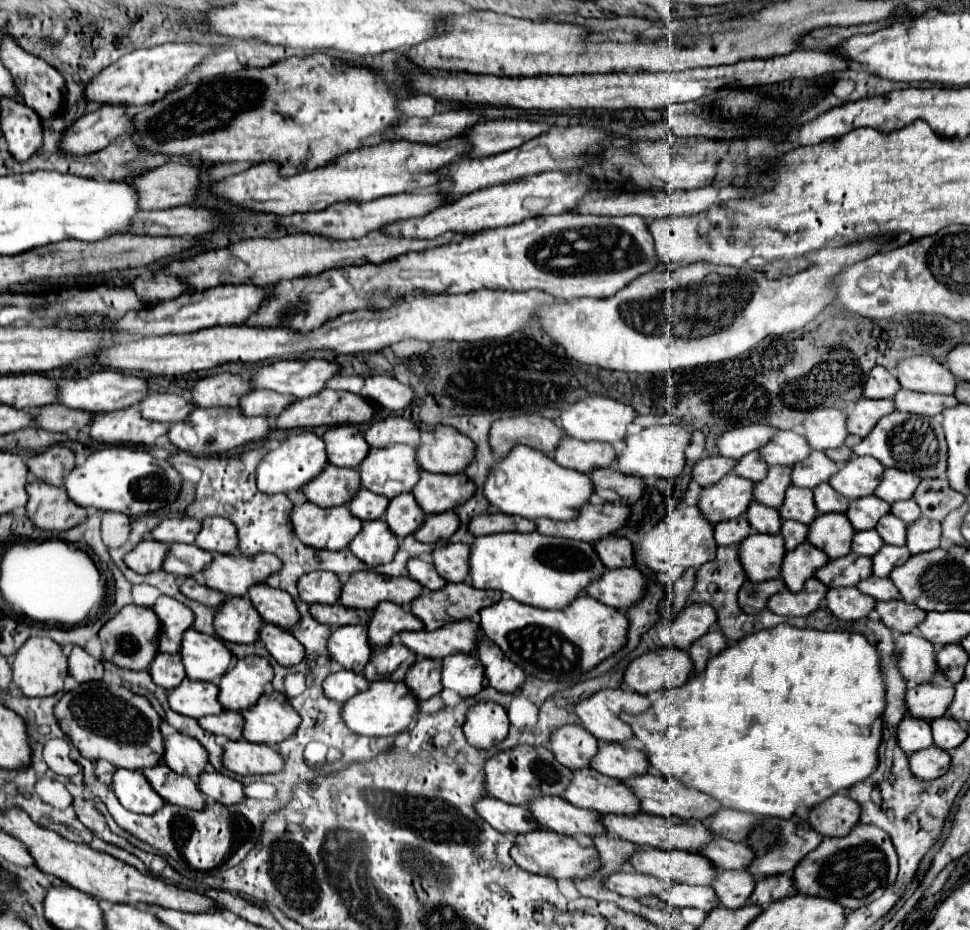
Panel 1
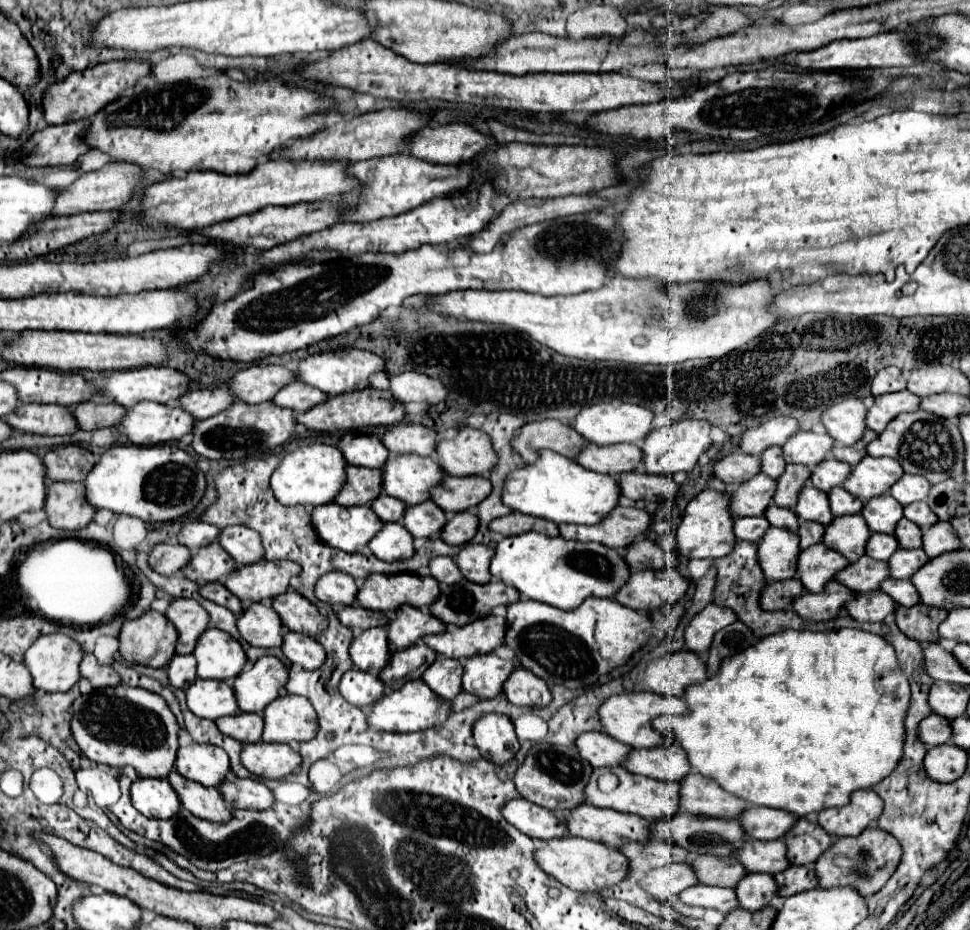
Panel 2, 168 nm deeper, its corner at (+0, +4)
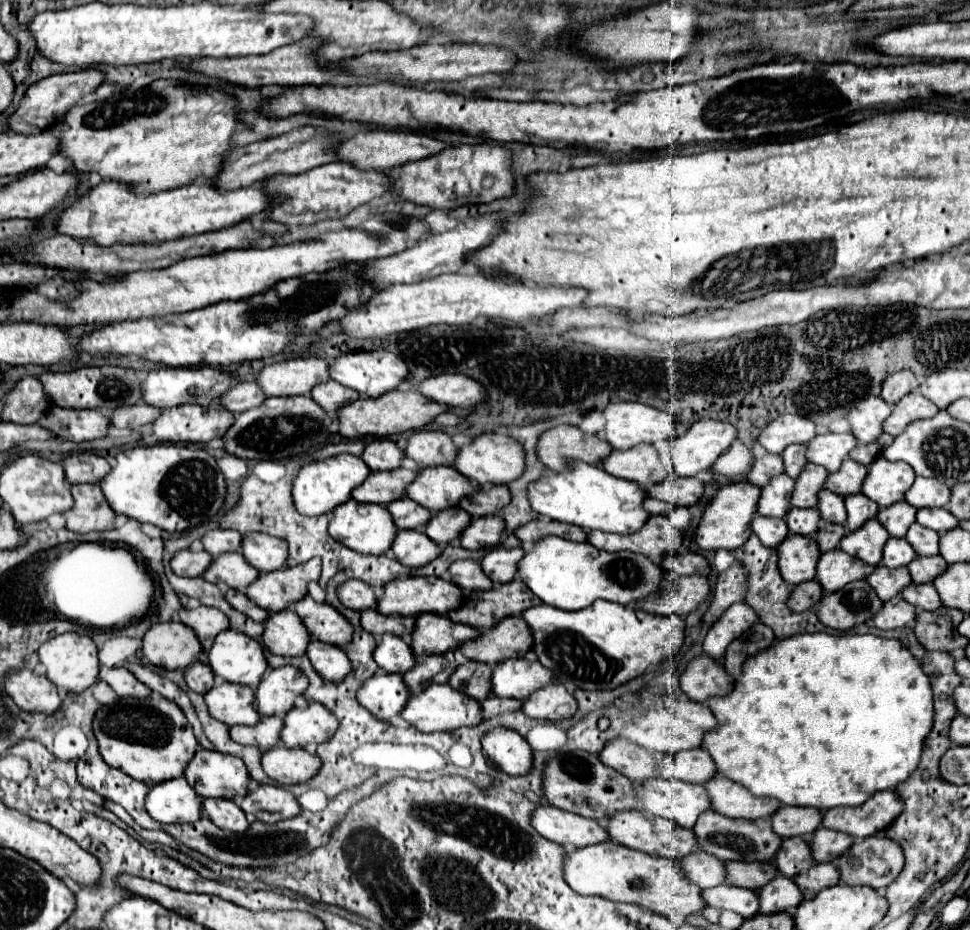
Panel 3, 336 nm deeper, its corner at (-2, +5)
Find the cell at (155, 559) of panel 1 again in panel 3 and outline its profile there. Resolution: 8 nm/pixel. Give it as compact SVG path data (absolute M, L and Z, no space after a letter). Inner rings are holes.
M187 548L175 552L175 556L169 560L169 566L177 576L199 576L211 560L213 558L207 552L195 552Z

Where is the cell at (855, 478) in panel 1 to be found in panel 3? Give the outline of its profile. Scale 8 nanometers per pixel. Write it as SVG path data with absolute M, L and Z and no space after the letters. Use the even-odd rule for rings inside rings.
M877 456L867 468L861 492L885 508L897 500L903 500L903 494L913 484L913 478L915 472L907 462L889 462Z

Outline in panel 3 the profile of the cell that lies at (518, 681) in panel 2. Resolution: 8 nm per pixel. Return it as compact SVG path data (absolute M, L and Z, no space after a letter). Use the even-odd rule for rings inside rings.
M549 684L527 696L523 702L523 712L531 718L545 720L561 720L573 716L577 710L577 702L573 694L569 694L563 684Z

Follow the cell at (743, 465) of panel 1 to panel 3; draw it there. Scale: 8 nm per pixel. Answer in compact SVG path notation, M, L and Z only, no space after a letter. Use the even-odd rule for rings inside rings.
M787 446L781 452L783 458L783 466L785 466L785 474L791 478L797 478L797 474L801 474L803 466L805 466L805 446Z

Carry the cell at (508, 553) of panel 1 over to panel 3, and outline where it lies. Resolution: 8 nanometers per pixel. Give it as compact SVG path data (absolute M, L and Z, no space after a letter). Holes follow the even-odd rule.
M559 536L537 540L517 564L517 578L523 580L541 602L561 610L581 610L597 598L617 604L637 602L637 598L645 598L645 594L657 590L657 582L661 582L663 574L665 570L643 554L629 550L607 552L587 542L571 542Z

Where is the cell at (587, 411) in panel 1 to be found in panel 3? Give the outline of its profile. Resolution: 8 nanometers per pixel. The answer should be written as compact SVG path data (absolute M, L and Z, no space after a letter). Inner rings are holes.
M617 402L617 404L609 404L603 410L603 418L605 418L605 428L603 428L603 436L605 440L611 444L613 450L625 450L631 448L635 444L653 444L657 440L669 440L675 438L675 420L671 414L665 414L663 410L639 404L639 402Z

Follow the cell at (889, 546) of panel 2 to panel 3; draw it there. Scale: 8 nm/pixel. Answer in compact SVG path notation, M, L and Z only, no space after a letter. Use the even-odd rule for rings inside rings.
M889 538L883 548L883 564L887 568L907 566L913 558L917 558L917 552L913 552L911 544L903 538Z

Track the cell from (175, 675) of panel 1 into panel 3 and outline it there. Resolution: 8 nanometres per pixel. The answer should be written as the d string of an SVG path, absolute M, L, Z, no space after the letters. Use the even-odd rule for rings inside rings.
M193 662L185 668L183 678L189 686L189 690L205 694L205 690L209 690L209 686L213 686L213 674L209 674L209 666L203 662Z

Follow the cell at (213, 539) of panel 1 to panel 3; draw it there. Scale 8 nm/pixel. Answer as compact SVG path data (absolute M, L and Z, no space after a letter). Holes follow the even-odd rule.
M251 532L243 536L241 554L259 572L271 572L285 566L287 546L285 542L281 542L281 538L263 532Z

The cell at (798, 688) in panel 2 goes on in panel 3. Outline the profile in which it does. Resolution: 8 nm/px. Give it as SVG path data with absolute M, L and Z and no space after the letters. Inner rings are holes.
M817 632L817 634L795 634L789 638L777 640L767 650L761 650L755 656L749 656L743 662L741 676L735 680L733 690L725 696L709 698L707 706L715 714L717 726L705 734L701 746L709 752L721 776L741 784L755 796L775 798L787 806L809 806L817 810L829 810L835 806L861 806L873 792L893 790L917 768L923 740L929 734L933 724L933 694L929 690L929 678L923 674L919 662L909 654L907 648L901 646L899 640L887 640L873 634L831 636L825 632Z

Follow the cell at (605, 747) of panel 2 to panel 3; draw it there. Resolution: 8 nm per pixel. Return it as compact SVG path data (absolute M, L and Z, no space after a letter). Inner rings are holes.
M615 738L609 740L601 754L601 762L619 774L627 776L629 780L641 780L641 778L655 778L655 764L657 764L657 754L649 754L645 748L625 740L625 738Z

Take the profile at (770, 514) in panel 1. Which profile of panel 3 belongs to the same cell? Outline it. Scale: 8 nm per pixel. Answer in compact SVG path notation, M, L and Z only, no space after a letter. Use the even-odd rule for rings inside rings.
M789 508L785 522L793 534L803 534L803 536L813 536L815 530L821 526L821 518L819 518L817 510L813 510L813 508L809 508L809 510Z

